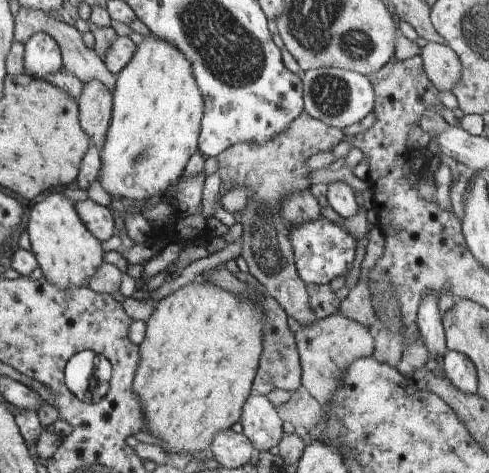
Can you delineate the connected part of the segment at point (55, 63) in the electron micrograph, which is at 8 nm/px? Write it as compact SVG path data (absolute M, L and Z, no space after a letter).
M35 32L24 45L25 74L45 78L64 67L63 52L56 39L45 32Z

